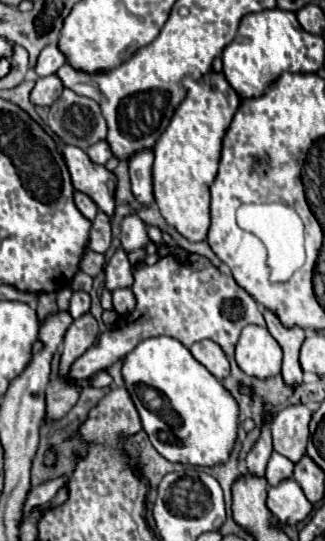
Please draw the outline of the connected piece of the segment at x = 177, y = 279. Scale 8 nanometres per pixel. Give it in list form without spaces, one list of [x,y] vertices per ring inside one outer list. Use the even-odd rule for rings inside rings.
[[[190,255],[188,265],[180,265],[174,257],[158,259],[154,265],[140,261],[132,269],[132,291],[136,295],[136,309],[116,325],[112,325],[106,333],[100,335],[100,343],[92,345],[82,357],[78,357],[68,371],[68,379],[80,381],[86,379],[100,369],[108,369],[114,361],[122,359],[138,341],[148,337],[168,335],[190,347],[196,341],[210,339],[218,343],[228,357],[234,355],[234,345],[242,327],[248,323],[264,325],[262,309],[256,301],[232,279],[222,275],[208,259]]]

